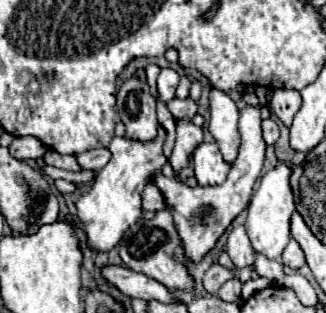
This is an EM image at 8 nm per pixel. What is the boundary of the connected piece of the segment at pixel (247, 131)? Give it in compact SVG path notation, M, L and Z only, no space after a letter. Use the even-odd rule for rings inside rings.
M244 106L240 110L240 120L238 120L242 144L238 158L228 174L228 180L222 186L186 186L178 178L166 178L164 174L156 174L152 178L152 184L158 186L158 190L164 194L166 206L172 210L172 220L176 222L176 232L180 234L180 244L184 250L184 258L188 262L202 262L202 258L216 246L218 238L226 232L226 228L232 224L232 220L248 206L250 196L252 196L252 186L262 170L264 164L264 152L266 144L262 140L262 130L260 130L260 108L256 106Z

